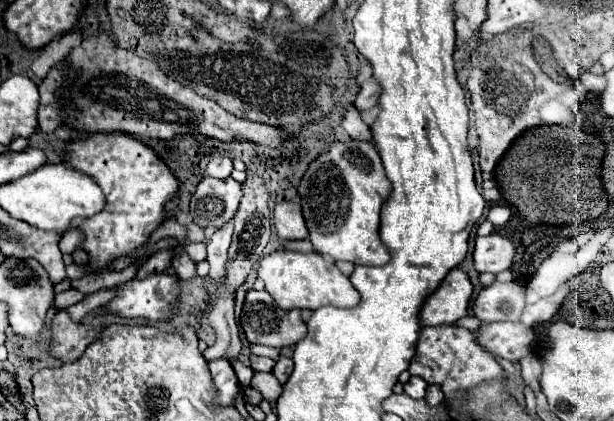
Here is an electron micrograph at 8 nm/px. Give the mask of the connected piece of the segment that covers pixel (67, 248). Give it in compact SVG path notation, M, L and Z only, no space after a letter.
M78 229L67 231L62 235L59 247L63 254L70 254L73 251L80 249L80 245L84 240L84 236Z

